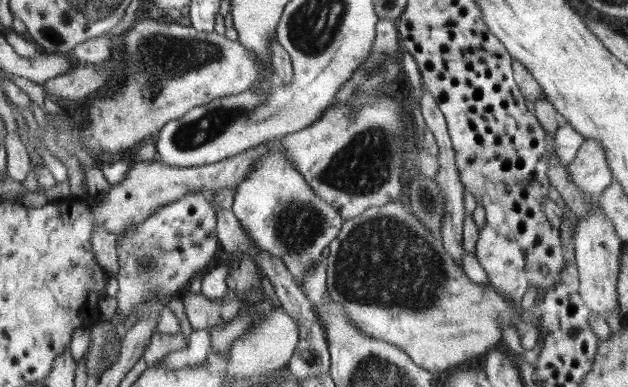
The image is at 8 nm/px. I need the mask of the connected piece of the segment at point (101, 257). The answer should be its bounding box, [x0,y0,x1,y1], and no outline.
[91,224,119,278]

